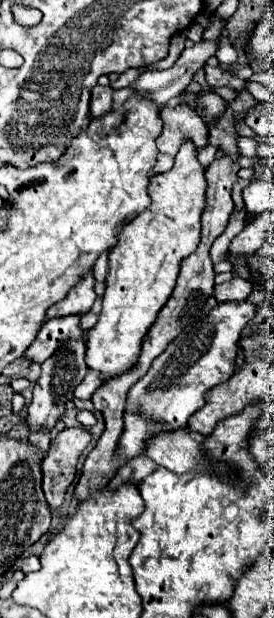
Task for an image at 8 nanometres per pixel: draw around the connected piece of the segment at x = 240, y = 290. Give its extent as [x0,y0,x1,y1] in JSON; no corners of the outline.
[215,276,251,302]

